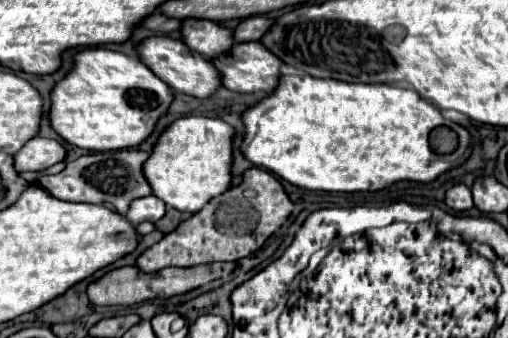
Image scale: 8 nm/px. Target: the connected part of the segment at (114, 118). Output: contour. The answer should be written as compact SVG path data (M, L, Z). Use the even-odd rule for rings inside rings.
M85 49L75 55L73 71L51 93L51 125L69 143L91 151L119 151L141 145L175 99L173 89L161 81L141 59L111 49Z

